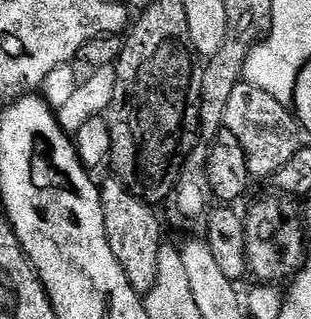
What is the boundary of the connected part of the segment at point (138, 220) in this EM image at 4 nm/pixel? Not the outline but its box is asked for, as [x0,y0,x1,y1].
[100,177,163,293]

